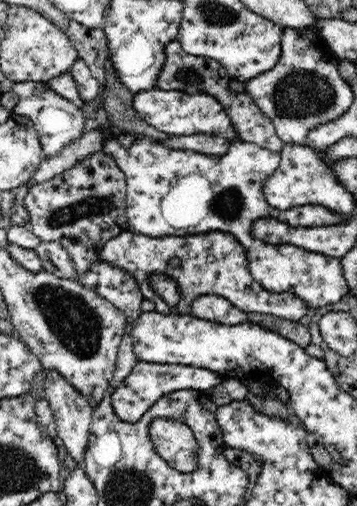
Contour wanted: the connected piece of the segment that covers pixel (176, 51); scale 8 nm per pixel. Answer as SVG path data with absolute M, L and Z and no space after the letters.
M178 39L165 46L167 51L167 60L160 72L160 78L157 79L156 86L161 90L180 90L185 94L197 94L202 92L216 98L223 106L231 106L233 104L233 91L229 84L233 78L215 59L205 59L192 54L187 54L182 49Z

